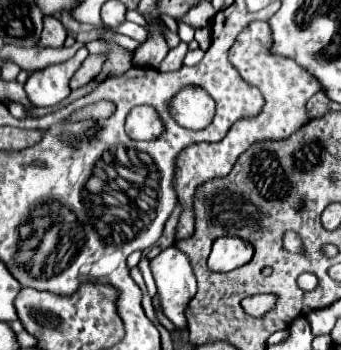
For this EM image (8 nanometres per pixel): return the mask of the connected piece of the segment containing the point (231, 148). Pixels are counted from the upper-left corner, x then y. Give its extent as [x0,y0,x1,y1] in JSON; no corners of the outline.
[173,21,309,243]

